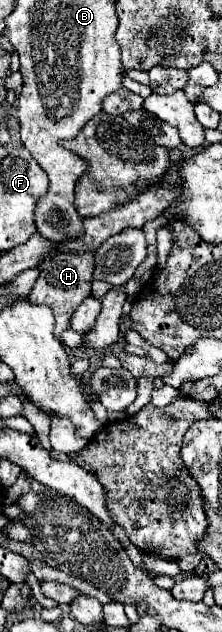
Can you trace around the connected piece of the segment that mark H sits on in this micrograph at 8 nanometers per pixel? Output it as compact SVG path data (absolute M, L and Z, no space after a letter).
M51 253L47 255L41 263L41 275L35 283L35 287L29 293L31 303L47 305L53 309L55 315L55 337L59 339L61 333L69 327L73 311L91 295L91 281L93 281L93 255L83 253L83 255L73 255L73 253Z

